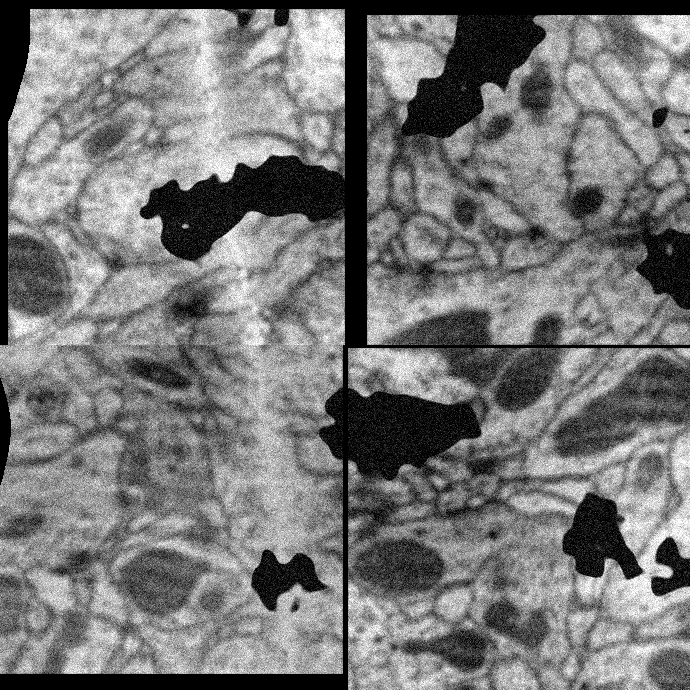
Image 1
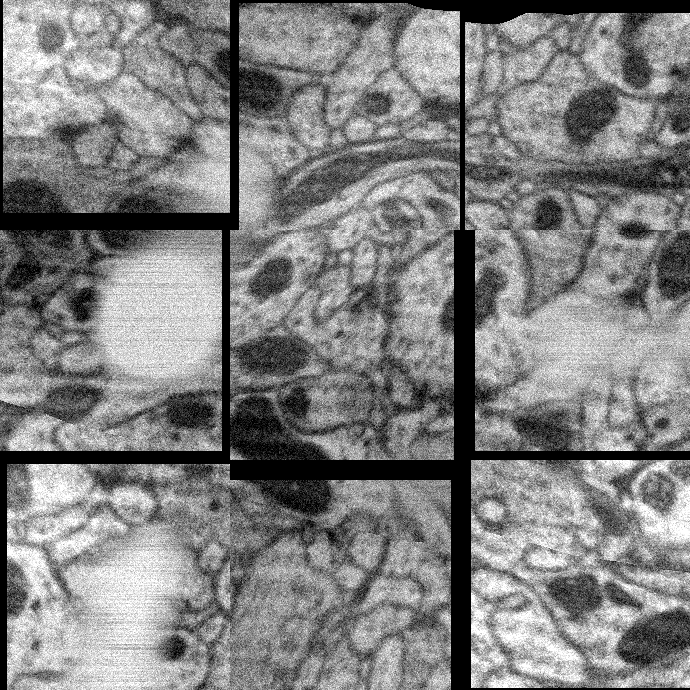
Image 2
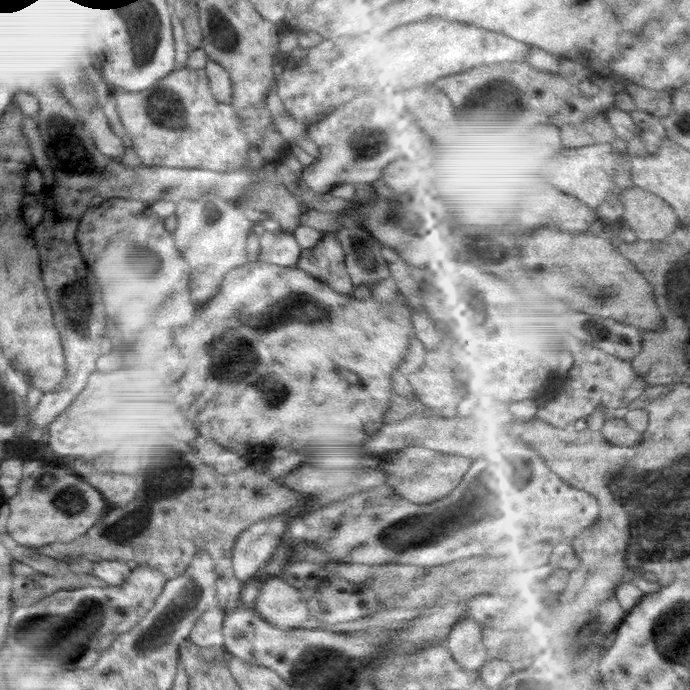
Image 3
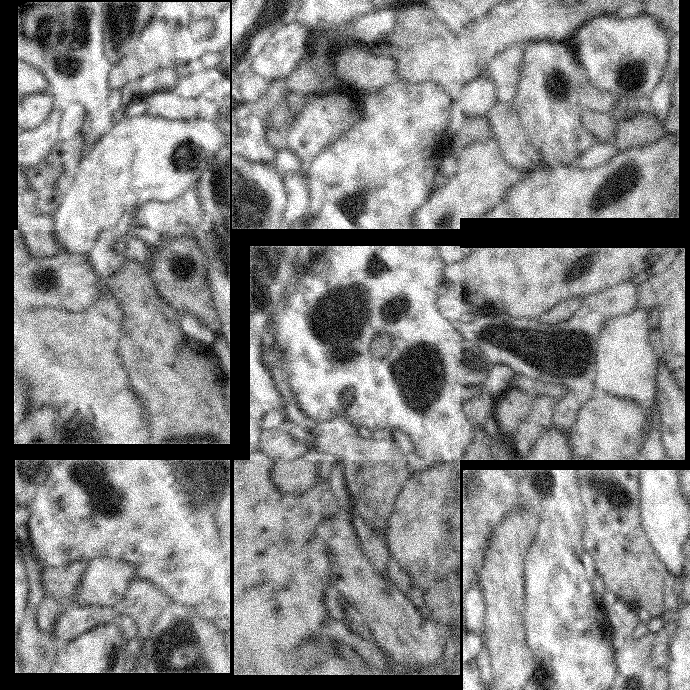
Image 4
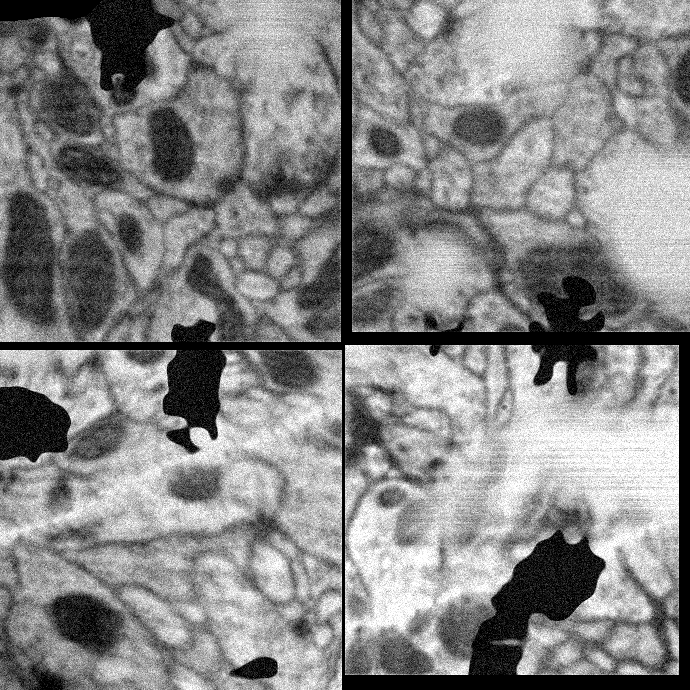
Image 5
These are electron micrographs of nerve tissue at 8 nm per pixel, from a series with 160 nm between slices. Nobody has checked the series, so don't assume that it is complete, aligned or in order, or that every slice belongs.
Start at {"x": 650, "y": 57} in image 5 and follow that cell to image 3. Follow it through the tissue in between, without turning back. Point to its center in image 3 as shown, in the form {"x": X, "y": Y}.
{"x": 659, "y": 104}

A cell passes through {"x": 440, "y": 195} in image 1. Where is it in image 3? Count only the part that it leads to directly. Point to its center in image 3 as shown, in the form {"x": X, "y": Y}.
{"x": 353, "y": 144}

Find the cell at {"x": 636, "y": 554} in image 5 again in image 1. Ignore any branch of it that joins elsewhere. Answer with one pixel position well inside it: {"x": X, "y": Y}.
{"x": 452, "y": 604}

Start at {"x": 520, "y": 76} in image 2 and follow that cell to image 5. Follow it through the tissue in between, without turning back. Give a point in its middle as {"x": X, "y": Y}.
{"x": 221, "y": 51}

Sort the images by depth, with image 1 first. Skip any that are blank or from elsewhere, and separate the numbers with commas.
1, 4, 3, 2, 5

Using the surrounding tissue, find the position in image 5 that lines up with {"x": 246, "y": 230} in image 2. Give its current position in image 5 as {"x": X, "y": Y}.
{"x": 530, "y": 279}

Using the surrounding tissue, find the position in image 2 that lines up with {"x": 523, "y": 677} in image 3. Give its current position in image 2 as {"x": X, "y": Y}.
{"x": 178, "y": 633}

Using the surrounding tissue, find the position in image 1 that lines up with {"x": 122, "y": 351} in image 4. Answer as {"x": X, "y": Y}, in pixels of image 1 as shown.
{"x": 513, "y": 575}

